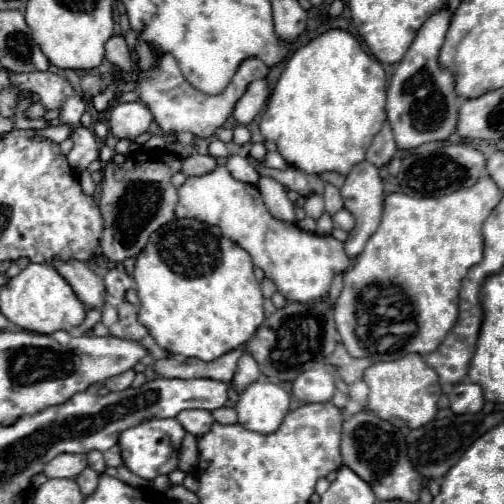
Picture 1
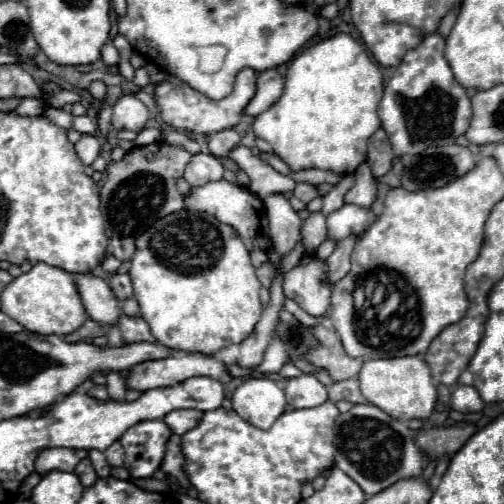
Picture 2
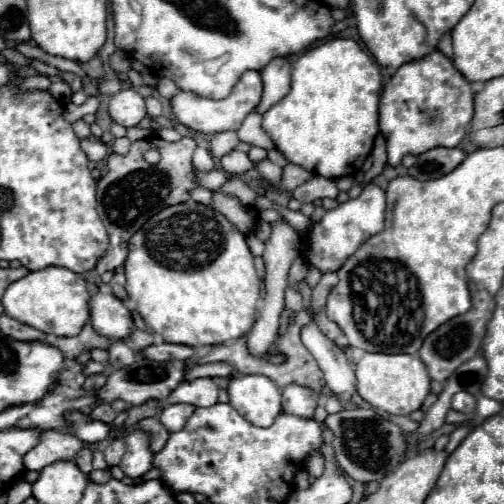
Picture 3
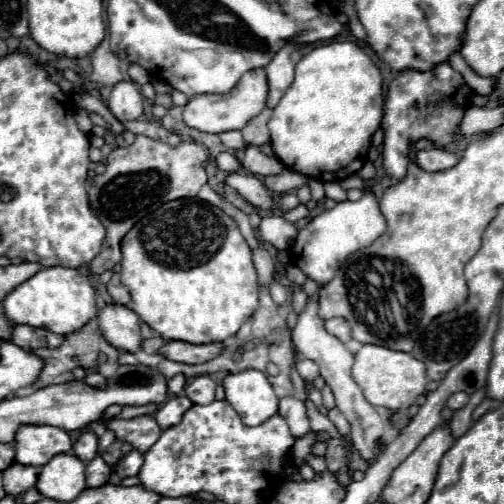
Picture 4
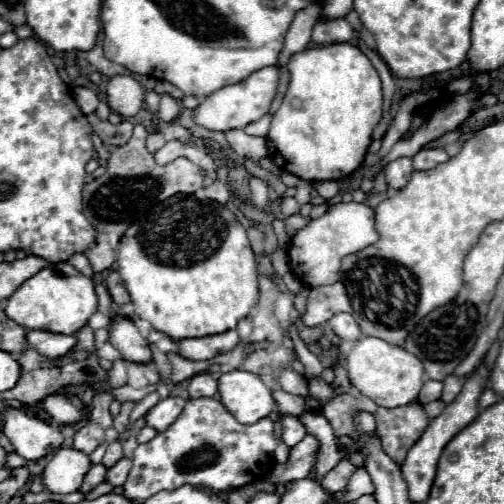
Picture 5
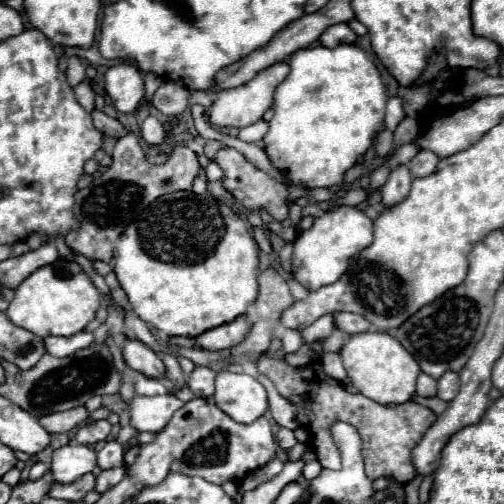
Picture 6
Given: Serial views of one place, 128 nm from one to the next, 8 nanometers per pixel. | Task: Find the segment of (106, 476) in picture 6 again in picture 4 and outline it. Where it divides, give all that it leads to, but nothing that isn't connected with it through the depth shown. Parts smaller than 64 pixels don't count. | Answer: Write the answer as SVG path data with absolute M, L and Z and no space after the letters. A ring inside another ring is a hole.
M132 450L130 454L126 454L126 456L118 462L118 466L116 466L116 474L118 474L120 478L136 476L136 474L138 474L138 470L142 468L142 462L144 462L142 454L140 454L138 450Z

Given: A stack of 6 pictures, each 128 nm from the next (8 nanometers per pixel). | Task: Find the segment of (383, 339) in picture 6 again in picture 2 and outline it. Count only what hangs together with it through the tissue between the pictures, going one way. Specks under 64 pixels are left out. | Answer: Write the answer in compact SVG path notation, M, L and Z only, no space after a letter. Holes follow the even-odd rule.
M404 356L404 358L384 358L384 360L366 360L358 374L360 392L366 402L388 412L396 420L410 418L428 418L434 412L436 404L436 386L432 384L432 374L422 356Z

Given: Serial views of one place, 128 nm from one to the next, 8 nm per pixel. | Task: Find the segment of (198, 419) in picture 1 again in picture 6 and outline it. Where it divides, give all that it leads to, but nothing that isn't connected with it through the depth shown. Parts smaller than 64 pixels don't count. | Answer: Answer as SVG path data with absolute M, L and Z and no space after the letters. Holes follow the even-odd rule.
M174 394L136 396L130 402L130 426L136 432L160 432L182 406L184 402Z

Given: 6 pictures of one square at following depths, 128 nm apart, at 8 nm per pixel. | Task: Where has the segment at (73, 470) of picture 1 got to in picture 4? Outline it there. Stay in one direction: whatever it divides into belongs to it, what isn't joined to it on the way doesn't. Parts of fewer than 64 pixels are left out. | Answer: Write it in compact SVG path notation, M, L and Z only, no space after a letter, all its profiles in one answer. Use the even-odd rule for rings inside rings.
M22 424L16 430L16 462L26 466L44 466L50 458L70 452L72 440L66 430L56 426Z

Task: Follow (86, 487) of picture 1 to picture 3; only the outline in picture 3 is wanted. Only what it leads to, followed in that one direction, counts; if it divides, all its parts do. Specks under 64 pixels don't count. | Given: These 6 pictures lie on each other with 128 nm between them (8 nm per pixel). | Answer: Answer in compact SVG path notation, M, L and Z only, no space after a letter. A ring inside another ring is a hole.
M84 446L84 448L76 454L76 460L74 460L74 462L78 464L78 468L80 468L84 474L88 474L88 472L92 470L92 448Z

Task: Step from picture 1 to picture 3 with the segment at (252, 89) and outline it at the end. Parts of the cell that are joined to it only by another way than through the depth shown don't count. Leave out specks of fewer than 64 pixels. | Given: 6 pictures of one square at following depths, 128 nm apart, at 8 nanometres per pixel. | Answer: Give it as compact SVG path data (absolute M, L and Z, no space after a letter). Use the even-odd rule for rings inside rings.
M276 58L270 60L262 74L262 82L264 82L264 94L262 94L262 102L258 104L256 112L264 114L268 108L272 108L278 100L282 100L288 92L290 92L290 62L288 58Z

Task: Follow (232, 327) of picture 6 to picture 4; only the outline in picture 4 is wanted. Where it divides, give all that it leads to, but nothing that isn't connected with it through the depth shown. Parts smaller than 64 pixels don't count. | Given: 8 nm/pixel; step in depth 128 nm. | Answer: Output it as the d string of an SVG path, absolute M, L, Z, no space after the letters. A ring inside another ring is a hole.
M168 342L160 354L166 356L168 360L174 362L184 362L184 364L202 364L212 358L216 358L222 352L220 342L212 344L190 344L190 342Z

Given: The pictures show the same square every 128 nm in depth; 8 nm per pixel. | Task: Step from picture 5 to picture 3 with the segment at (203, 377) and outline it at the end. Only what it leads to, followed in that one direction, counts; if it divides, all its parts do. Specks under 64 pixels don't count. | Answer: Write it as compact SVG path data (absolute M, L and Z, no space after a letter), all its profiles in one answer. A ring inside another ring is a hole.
M196 378L192 382L182 382L170 396L170 404L186 402L192 406L212 406L218 402L218 386L212 378Z

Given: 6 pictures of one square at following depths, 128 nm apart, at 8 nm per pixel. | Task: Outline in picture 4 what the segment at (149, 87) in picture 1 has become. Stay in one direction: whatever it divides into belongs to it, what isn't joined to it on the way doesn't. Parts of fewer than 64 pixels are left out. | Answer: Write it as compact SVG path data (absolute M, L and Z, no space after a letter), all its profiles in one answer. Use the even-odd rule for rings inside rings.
M254 68L254 70L246 72L240 78L240 82L226 94L194 96L184 106L184 122L190 128L202 130L202 132L212 132L212 134L220 134L220 132L228 132L228 130L240 130L266 108L266 98L268 98L266 72L264 72L264 68Z

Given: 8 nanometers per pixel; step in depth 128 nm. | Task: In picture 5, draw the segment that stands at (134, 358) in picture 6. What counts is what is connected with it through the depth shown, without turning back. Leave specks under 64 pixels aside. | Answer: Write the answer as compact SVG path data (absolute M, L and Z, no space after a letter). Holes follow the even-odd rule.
M114 318L110 326L110 344L124 356L128 362L148 364L152 362L152 350L146 338L138 332L132 320Z

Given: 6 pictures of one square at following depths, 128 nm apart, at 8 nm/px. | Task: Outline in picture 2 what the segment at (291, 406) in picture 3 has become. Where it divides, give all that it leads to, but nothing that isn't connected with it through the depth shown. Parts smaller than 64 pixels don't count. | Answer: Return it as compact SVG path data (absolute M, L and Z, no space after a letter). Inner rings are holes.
M310 374L286 380L286 400L292 408L314 408L328 400L326 386Z

